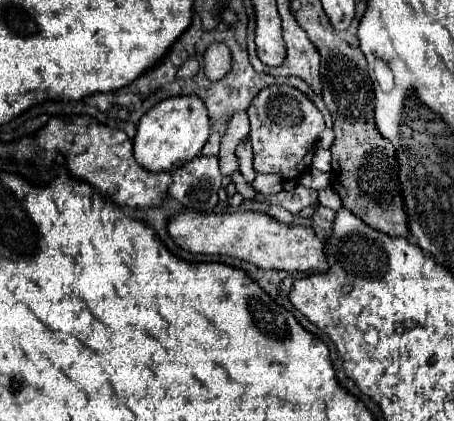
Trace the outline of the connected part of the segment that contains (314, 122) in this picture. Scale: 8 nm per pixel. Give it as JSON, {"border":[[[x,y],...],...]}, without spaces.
{"border":[[[270,85],[254,97],[248,117],[256,173],[272,173],[284,181],[294,181],[310,169],[314,143],[324,129],[324,117],[302,91],[290,85]]]}

